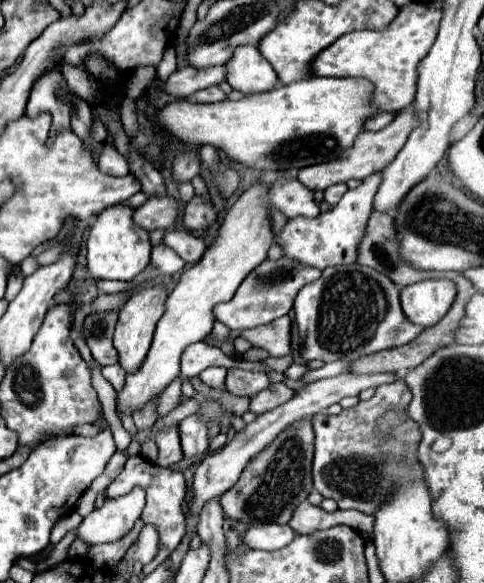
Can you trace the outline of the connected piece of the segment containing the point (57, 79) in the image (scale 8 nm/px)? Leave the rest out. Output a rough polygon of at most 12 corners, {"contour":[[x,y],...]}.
{"contour":[[60,66],[42,76],[26,114],[50,112],[52,130],[70,128],[70,108],[56,96],[66,86]]}

